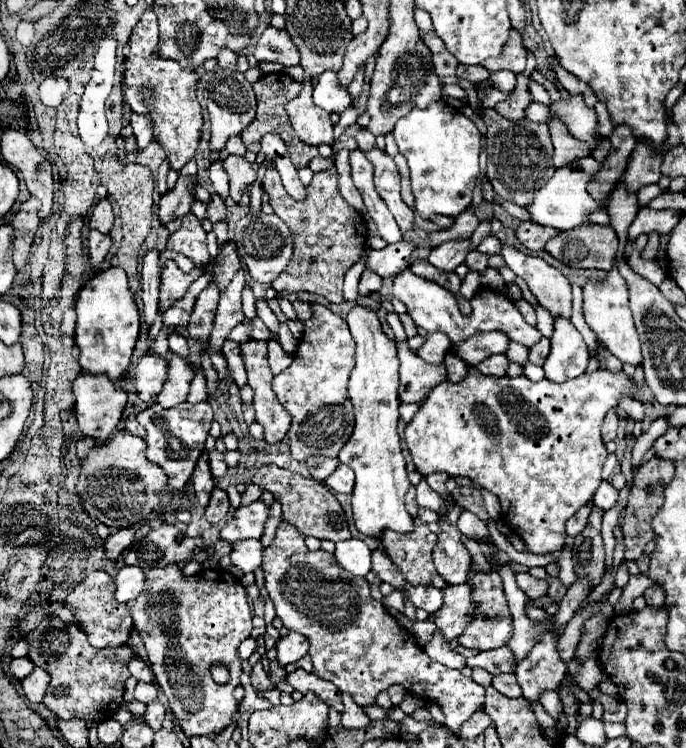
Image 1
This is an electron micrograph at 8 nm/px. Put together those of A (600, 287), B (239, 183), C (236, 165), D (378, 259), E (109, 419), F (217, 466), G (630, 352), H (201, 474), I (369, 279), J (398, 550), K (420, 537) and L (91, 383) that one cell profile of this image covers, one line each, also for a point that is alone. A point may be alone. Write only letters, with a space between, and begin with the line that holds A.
A G
B C
D
E L
F
H
I
J K

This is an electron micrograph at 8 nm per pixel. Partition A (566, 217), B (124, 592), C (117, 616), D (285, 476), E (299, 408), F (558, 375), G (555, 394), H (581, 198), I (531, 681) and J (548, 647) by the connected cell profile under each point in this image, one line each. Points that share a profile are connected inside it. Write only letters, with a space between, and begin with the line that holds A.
A H
B
C
D
E
F
G
I J

